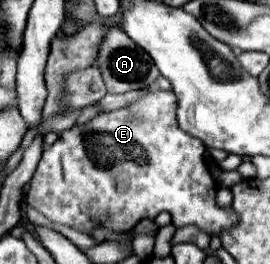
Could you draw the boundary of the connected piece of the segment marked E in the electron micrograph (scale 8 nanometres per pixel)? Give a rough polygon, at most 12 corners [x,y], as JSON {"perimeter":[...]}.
{"perimeter":[[176,95],[62,131],[26,201],[88,235],[172,213],[208,235],[206,147]]}

